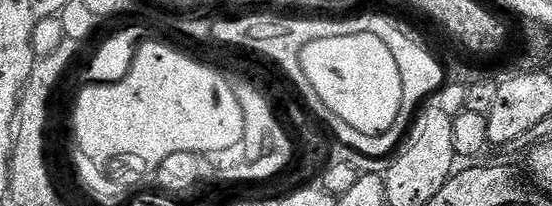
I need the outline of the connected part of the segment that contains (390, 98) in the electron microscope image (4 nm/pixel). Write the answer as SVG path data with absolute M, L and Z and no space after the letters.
M371 33L345 35L344 38L317 39L305 46L300 54L300 65L305 77L313 85L321 97L321 102L329 107L334 115L340 116L346 123L368 137L378 137L387 133L395 125L397 115L401 111L402 83L397 62L389 47Z

